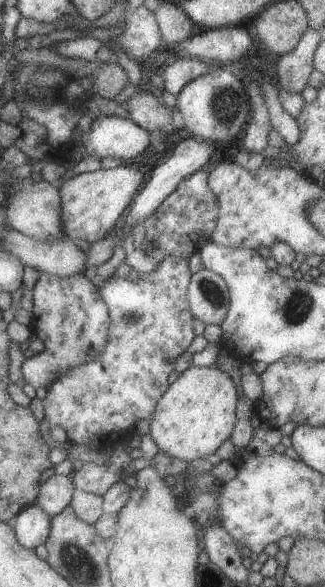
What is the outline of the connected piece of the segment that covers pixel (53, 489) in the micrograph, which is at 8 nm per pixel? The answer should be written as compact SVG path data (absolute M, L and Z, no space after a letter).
M56 474L42 483L35 504L40 505L52 518L71 504L76 489L71 476Z

